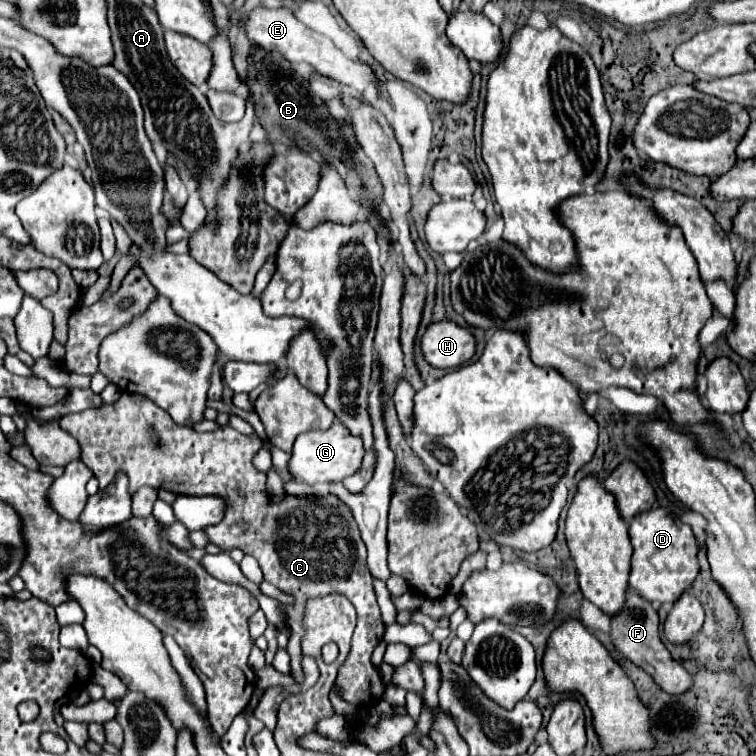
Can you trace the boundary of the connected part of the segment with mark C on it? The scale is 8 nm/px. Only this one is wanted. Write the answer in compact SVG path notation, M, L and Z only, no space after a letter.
M122 393L114 405L102 403L78 415L64 415L58 423L72 437L76 435L82 447L82 459L94 471L100 489L108 487L118 471L124 471L130 479L130 493L142 485L150 485L154 489L164 487L172 493L220 495L226 501L226 517L204 531L210 543L220 545L224 551L238 547L254 555L264 573L264 581L296 597L292 607L284 607L292 629L288 653L296 681L304 679L300 643L306 601L310 597L324 597L326 593L340 593L352 601L358 613L358 625L352 635L350 655L340 667L336 683L342 689L342 697L350 703L370 703L382 697L384 685L376 667L370 663L370 655L382 641L384 623L372 589L372 577L366 569L366 545L350 509L340 499L334 495L288 495L282 503L270 505L266 497L266 473L256 471L252 465L252 457L262 447L258 435L242 435L232 427L220 427L214 433L196 433L192 427L176 425L162 409L136 393Z

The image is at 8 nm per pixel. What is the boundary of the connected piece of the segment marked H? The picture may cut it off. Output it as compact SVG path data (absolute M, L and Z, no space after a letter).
M444 319L428 327L422 337L422 351L430 365L456 369L474 357L476 339L468 327Z

